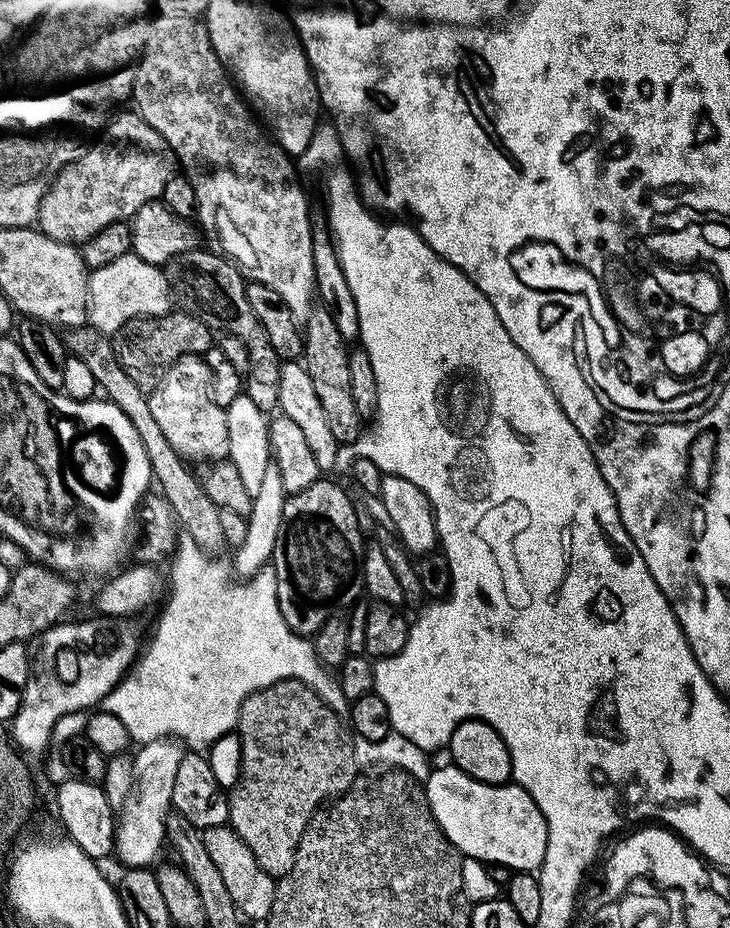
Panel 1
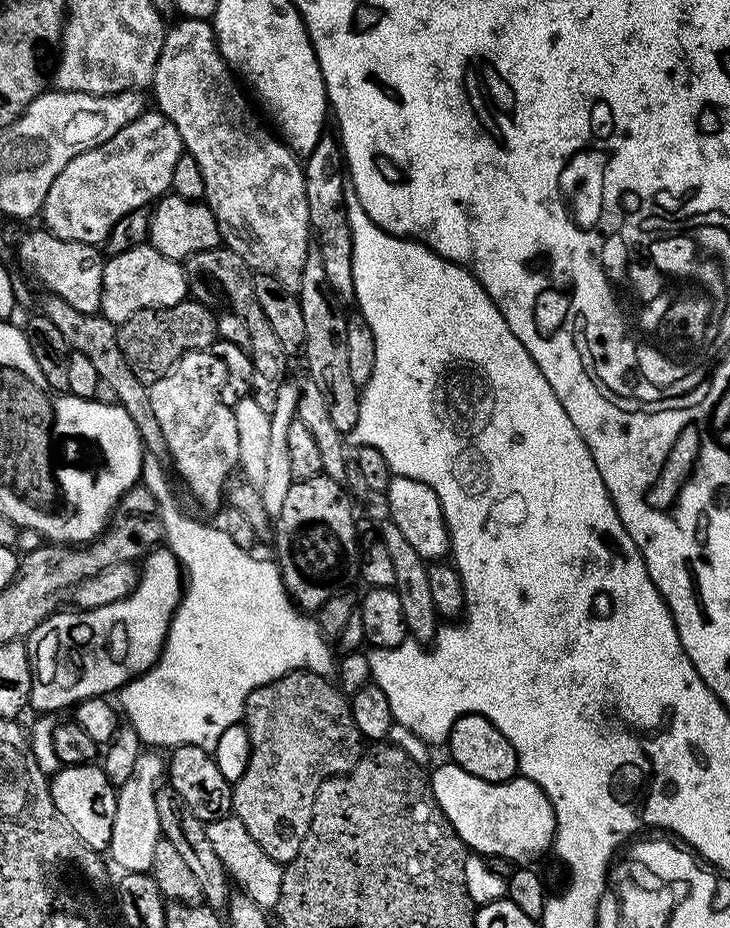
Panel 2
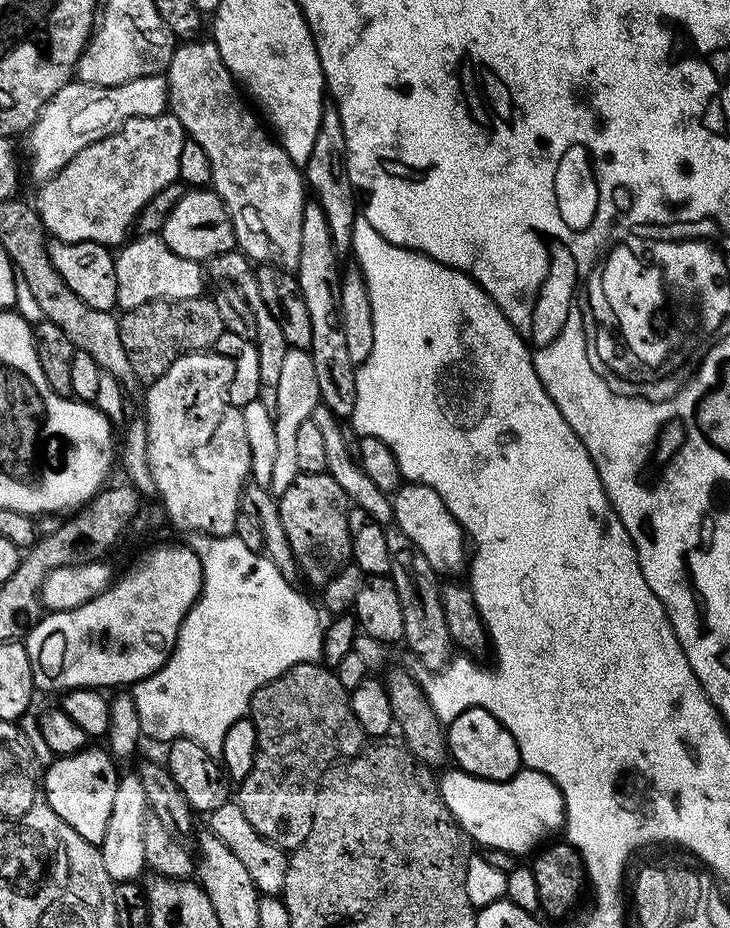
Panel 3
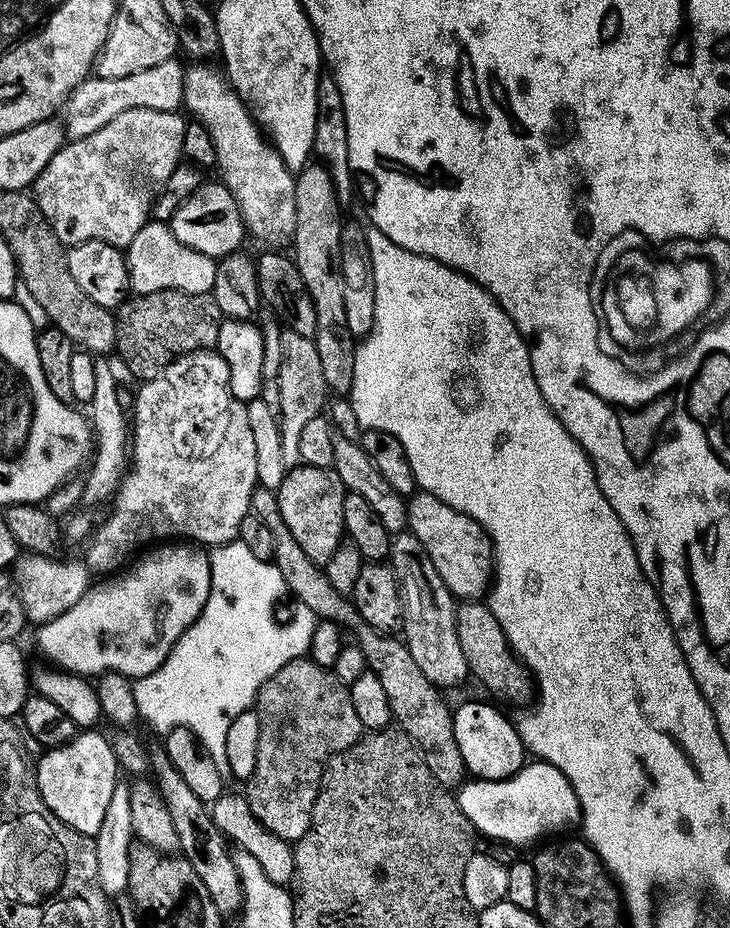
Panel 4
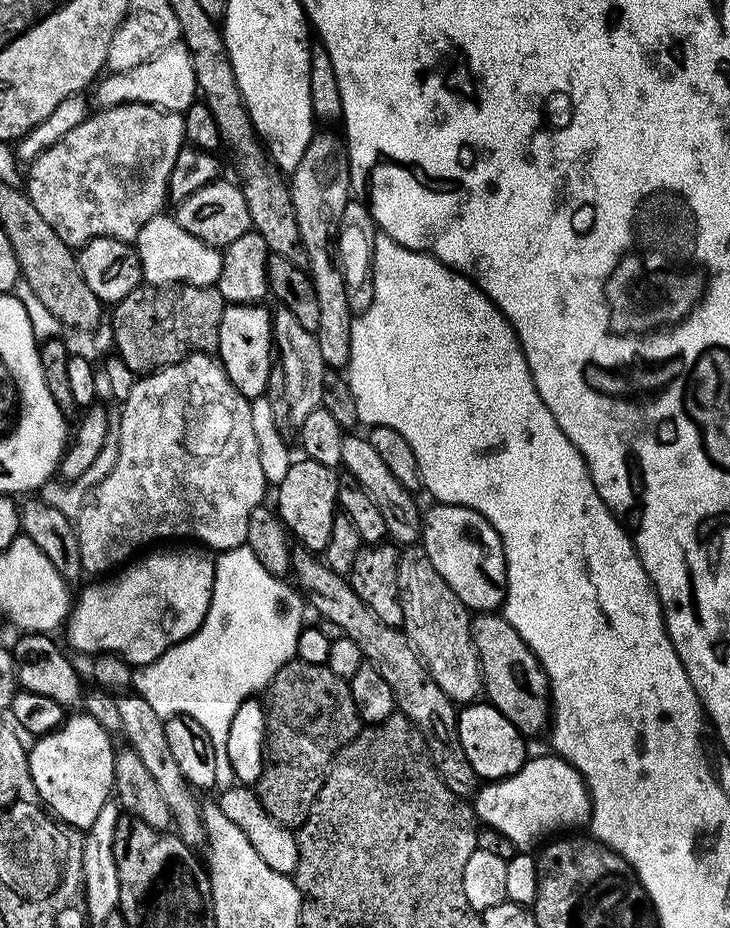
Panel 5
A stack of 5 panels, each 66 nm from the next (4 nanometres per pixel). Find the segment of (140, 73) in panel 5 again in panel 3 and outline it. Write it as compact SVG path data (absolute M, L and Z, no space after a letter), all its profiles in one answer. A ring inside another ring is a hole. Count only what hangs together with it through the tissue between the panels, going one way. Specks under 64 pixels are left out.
M163 75L147 76L146 78L134 78L134 82L122 82L122 86L90 86L79 82L69 82L54 94L46 102L46 106L38 114L38 118L32 123L26 133L28 139L28 164L26 160L26 172L36 179L36 182L49 180L58 170L74 158L86 146L106 138L108 133L115 132L120 125L130 118L150 118L151 116L162 116L169 111L168 107L168 81Z

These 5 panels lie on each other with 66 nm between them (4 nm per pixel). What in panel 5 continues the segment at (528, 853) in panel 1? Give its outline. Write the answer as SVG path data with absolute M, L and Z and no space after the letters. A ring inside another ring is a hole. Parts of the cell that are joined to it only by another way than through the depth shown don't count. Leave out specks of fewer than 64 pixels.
M547 754L525 761L523 767L512 777L502 781L491 781L473 799L473 811L477 819L487 827L498 829L500 833L510 838L518 848L526 848L530 842L546 832L560 830L574 830L576 826L584 825L591 819L592 803L589 798L588 788L581 778L580 772L569 763L555 754Z

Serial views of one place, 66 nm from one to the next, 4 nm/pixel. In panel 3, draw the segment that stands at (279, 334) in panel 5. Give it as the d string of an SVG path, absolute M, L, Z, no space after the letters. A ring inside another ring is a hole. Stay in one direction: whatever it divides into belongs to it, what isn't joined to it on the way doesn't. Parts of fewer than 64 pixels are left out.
M288 348L278 381L277 412L274 415L274 467L267 485L276 498L286 490L290 490L290 482L294 482L294 478L301 473L298 466L298 429L301 428L302 422L312 419L318 405L320 405L318 373L314 371L311 351L306 348Z

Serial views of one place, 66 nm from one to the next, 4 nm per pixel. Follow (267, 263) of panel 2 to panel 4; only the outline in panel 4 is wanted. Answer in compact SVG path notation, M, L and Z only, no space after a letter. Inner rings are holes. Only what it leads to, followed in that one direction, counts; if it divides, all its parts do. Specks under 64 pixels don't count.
M192 62L184 70L184 102L183 107L188 108L187 115L195 123L206 126L210 138L214 142L216 155L215 171L220 171L219 183L224 184L230 194L238 202L238 210L244 219L245 229L252 232L260 240L269 240L269 245L280 246L280 243L291 241L296 229L296 211L294 210L294 186L296 177L282 162L282 158L266 139L265 133L256 123L248 105L241 100L236 89L228 83L225 73L219 67L211 68L208 62Z

